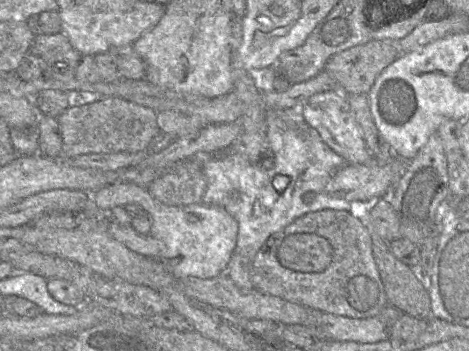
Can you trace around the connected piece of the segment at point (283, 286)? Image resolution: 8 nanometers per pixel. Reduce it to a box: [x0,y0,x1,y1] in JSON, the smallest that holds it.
[251,210,388,318]

